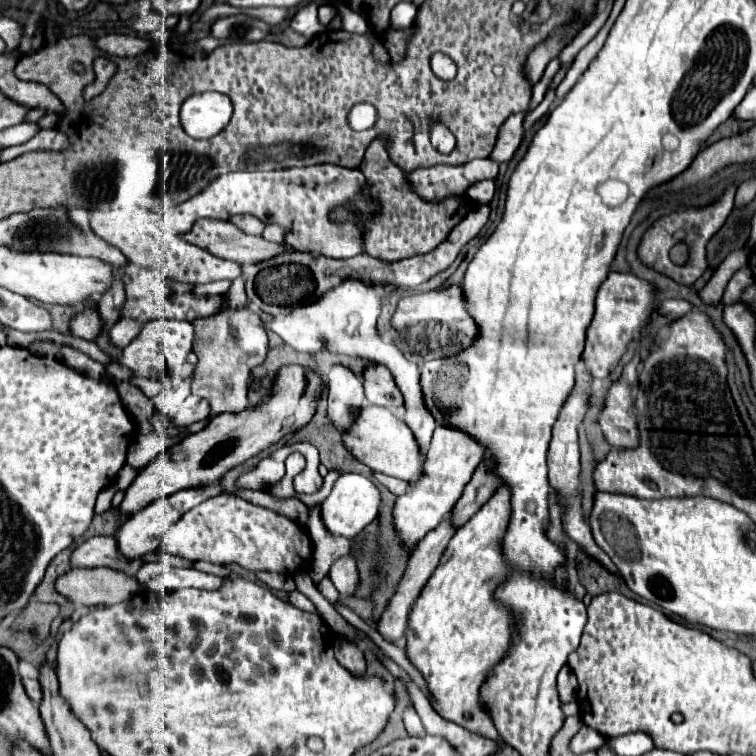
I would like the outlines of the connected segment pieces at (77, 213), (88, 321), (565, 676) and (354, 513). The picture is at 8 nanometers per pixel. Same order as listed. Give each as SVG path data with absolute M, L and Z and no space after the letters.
M72 208L70 214L72 214L72 222L74 222L78 228L84 228L84 230L90 228L90 224L88 224L88 214L90 214L90 210L86 210L86 208Z
M84 310L70 324L72 334L78 338L86 338L86 340L94 340L100 334L100 326L102 326L102 322L100 322L96 310Z
M564 666L558 674L558 696L562 702L572 702L576 699L578 683L572 668Z
M346 472L334 482L330 496L322 502L322 520L330 532L352 538L354 534L358 534L362 528L366 528L376 518L378 508L380 508L378 486L368 476Z

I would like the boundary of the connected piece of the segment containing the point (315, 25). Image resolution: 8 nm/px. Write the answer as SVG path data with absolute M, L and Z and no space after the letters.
M312 2L312 4L300 8L300 10L290 18L290 28L296 30L298 34L306 36L308 40L314 38L314 36L318 36L320 32L324 32L326 26L320 24L320 20L318 20L318 6L320 6L320 2Z

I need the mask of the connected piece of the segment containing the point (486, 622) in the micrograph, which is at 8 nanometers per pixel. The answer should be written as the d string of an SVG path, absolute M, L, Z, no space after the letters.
M500 486L492 494L492 498L462 528L458 528L454 540L444 550L438 568L422 588L416 606L410 612L408 630L406 630L408 656L414 662L414 666L424 674L430 692L436 698L436 710L444 718L492 740L500 738L500 734L494 728L488 708L480 700L480 688L486 682L488 672L496 664L500 664L500 660L504 660L508 648L512 646L512 636L514 636L512 628L516 628L514 610L502 602L496 602L494 596L496 588L500 588L514 572L514 566L504 558L504 550L502 550L502 540L512 518L510 498L512 498L510 488Z

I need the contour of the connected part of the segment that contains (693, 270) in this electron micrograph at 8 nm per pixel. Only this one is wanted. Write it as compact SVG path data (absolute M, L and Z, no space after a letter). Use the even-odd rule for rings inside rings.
M730 188L726 190L726 194L714 204L714 206L708 206L708 208L700 208L700 210L680 210L672 216L666 216L662 220L658 220L642 238L642 244L638 248L638 254L640 258L656 268L658 272L664 272L668 276L672 276L676 282L682 282L682 284L690 284L690 282L696 282L702 272L704 272L704 266L706 264L706 242L712 238L712 234L716 234L720 230L720 226L724 224L724 220L728 218L730 210L732 210L732 202L734 202L734 192L736 188ZM684 236L688 236L688 244L690 244L690 252L692 252L692 260L686 264L686 266L674 266L668 258L668 250L680 242L680 238L684 240Z

